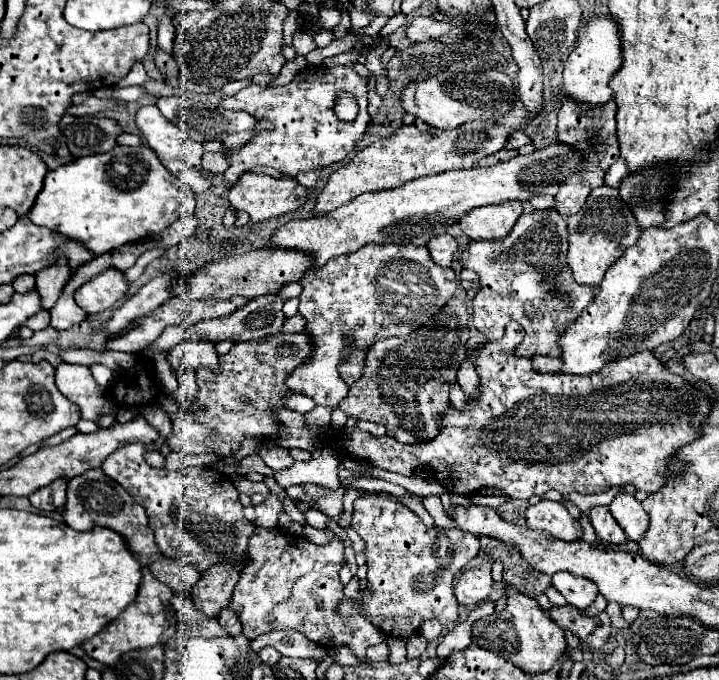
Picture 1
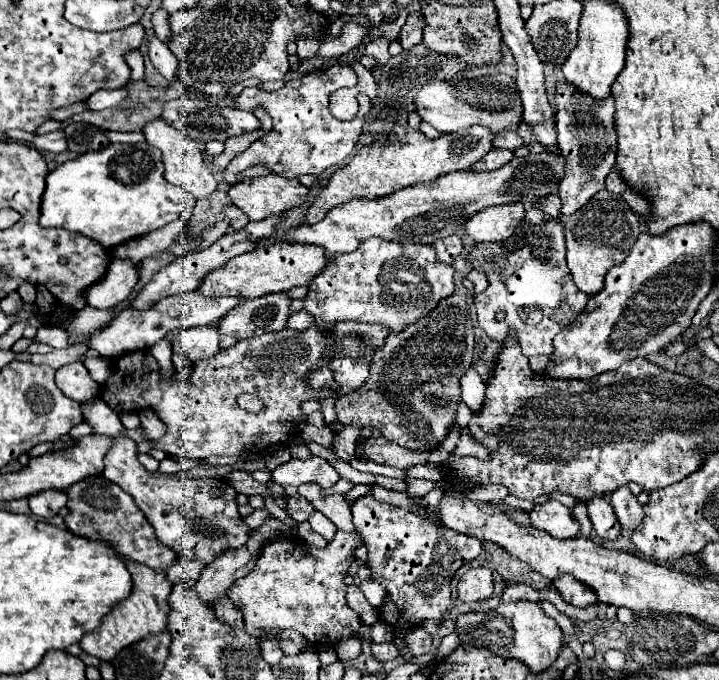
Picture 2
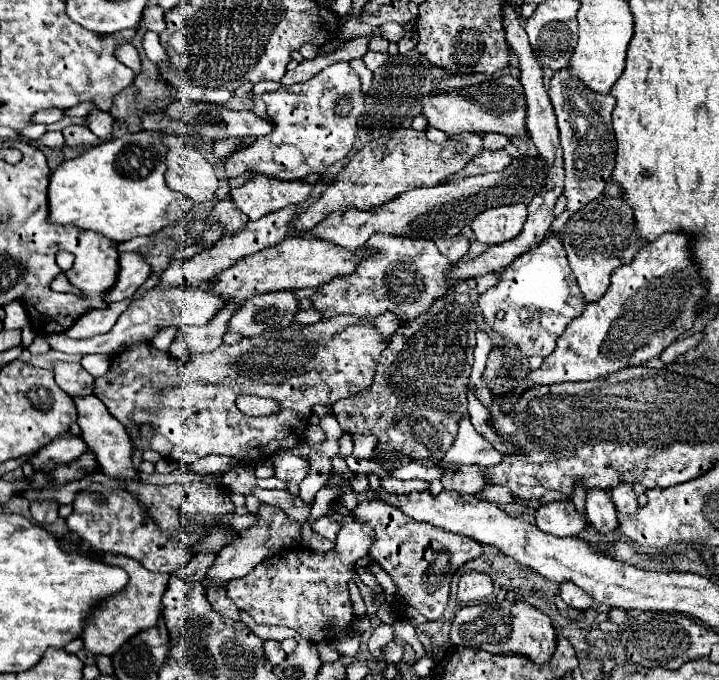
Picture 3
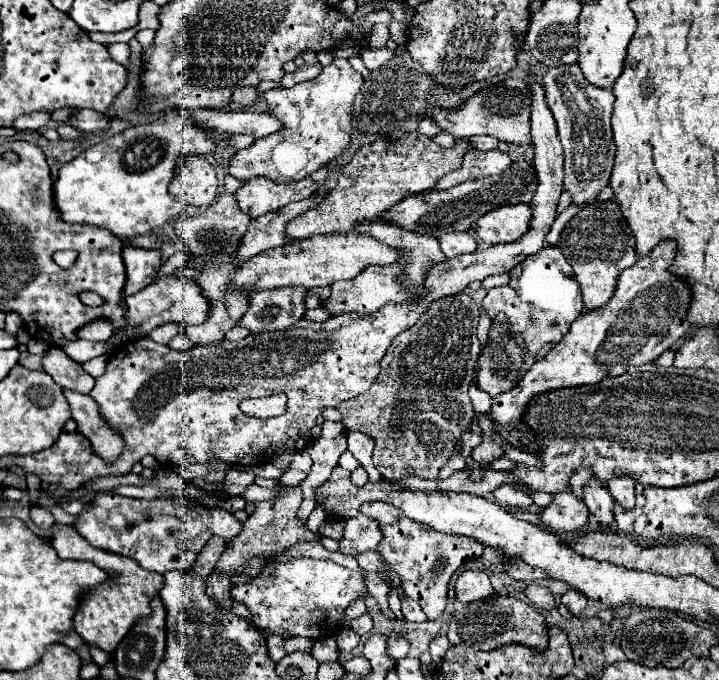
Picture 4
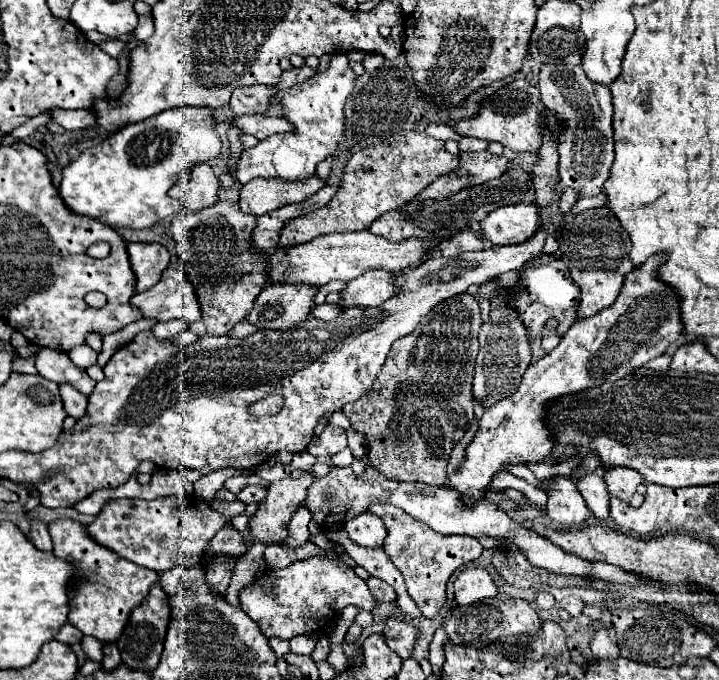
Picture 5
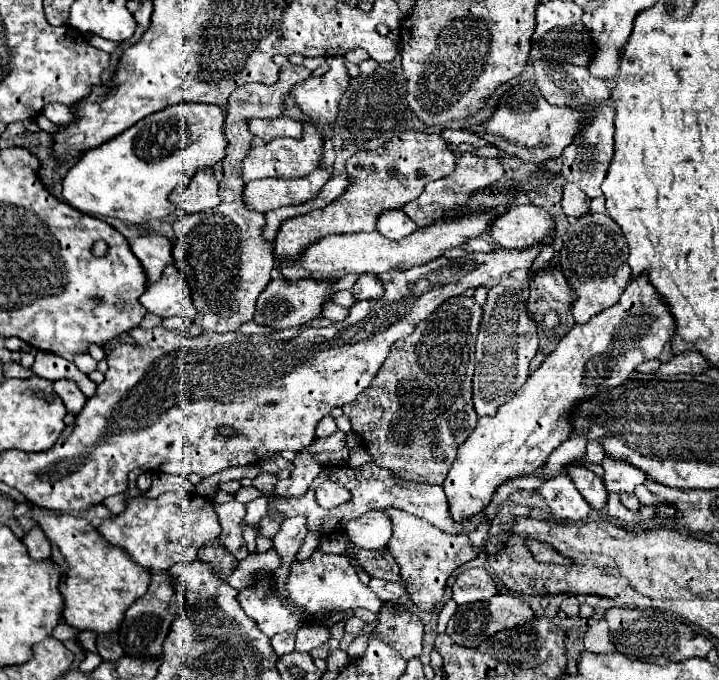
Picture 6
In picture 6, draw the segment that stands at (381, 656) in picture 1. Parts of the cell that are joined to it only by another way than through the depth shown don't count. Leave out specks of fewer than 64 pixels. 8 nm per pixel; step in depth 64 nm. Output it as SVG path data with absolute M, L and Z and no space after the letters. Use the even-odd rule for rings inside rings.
M384 602L380 608L378 624L372 630L372 636L384 640L404 660L410 660L422 654L424 624L404 604L396 606L394 602Z

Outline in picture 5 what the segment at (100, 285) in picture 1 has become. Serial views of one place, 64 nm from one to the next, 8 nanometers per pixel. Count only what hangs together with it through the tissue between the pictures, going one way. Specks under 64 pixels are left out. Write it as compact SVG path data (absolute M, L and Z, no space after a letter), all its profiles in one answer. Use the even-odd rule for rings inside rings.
M130 242L128 254L130 254L132 270L138 280L136 282L138 292L152 288L170 264L168 250L158 242L148 242L148 244L146 242Z

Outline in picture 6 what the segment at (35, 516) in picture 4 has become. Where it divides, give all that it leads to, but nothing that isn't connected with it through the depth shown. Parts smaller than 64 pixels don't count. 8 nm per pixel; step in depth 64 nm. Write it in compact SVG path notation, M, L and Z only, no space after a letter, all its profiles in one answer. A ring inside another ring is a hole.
M34 526L22 540L28 548L28 554L32 554L32 560L48 560L50 558L50 542L46 540L44 532Z

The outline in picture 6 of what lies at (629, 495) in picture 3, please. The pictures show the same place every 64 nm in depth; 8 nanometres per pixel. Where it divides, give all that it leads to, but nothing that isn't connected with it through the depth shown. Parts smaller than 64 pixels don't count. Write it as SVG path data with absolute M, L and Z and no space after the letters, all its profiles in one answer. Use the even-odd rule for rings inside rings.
M606 456L602 460L602 468L604 468L604 484L608 492L632 494L638 484L646 482L646 474L632 464L624 464L624 460L608 460Z

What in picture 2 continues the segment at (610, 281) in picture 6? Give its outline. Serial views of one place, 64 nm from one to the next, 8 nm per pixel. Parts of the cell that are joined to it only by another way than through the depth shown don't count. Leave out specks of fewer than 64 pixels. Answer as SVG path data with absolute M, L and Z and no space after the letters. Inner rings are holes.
M600 190L578 212L564 218L564 236L566 236L566 250L568 250L566 260L572 278L582 292L594 296L604 288L606 272L612 266L622 264L632 244L638 240L640 222L638 216L628 208L628 204L624 204L622 196L616 196L608 190Z

